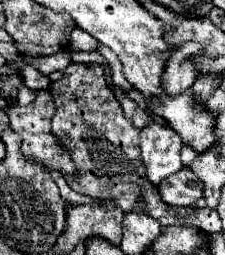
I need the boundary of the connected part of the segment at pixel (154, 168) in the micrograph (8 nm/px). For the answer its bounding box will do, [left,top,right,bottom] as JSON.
[140,123,182,185]

